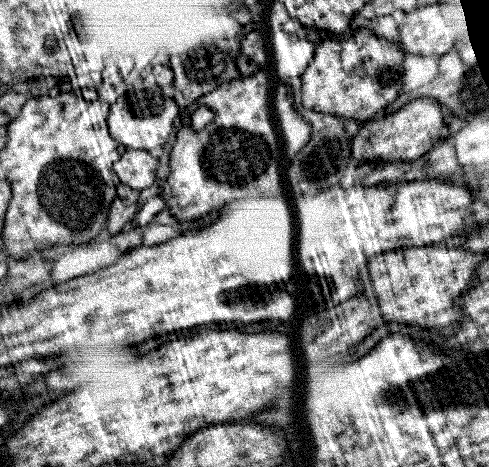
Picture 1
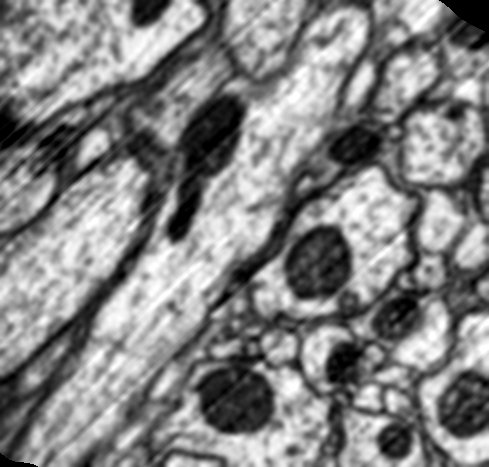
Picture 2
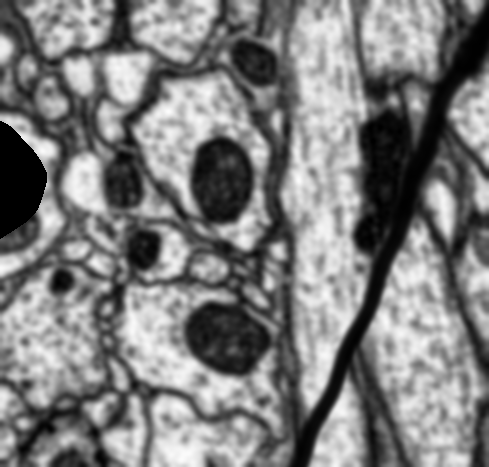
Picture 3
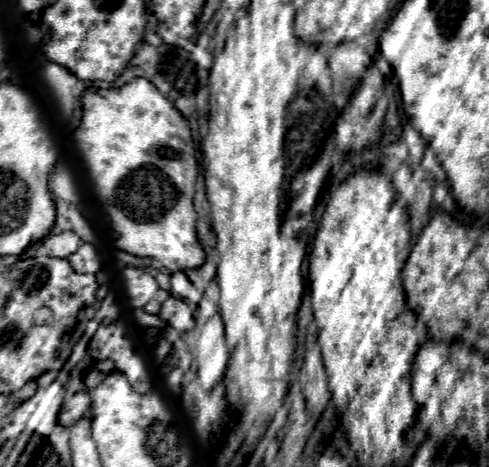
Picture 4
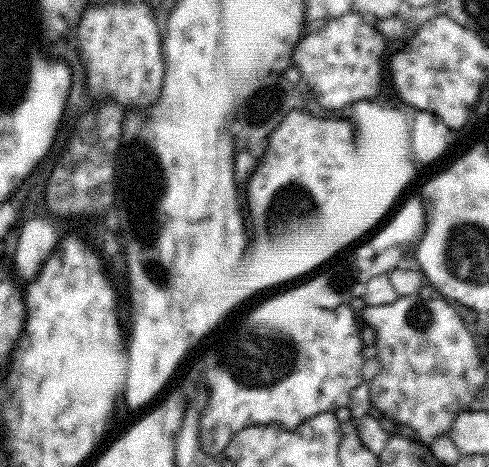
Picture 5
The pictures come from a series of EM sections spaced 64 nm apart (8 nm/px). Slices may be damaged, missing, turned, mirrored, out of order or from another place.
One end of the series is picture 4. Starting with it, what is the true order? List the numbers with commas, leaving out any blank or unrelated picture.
4, 1, 2, 5, 3

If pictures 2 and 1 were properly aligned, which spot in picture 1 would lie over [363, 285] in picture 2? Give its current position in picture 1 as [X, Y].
[224, 107]

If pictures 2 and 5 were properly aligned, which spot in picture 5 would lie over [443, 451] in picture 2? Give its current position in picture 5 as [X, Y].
[472, 304]

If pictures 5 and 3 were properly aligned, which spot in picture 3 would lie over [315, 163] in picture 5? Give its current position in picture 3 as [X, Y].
[196, 118]

